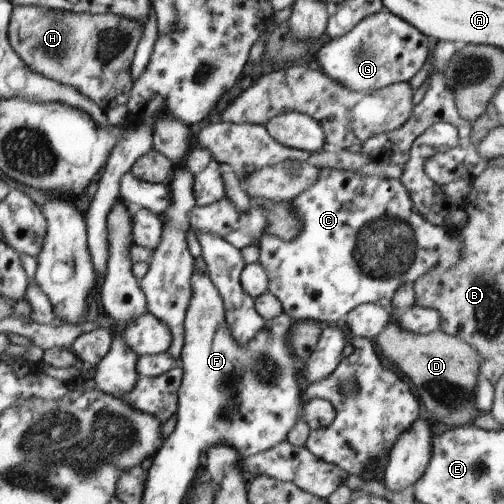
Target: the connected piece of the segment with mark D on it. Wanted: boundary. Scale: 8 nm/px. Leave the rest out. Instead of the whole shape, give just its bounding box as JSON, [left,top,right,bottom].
[372,308,482,427]

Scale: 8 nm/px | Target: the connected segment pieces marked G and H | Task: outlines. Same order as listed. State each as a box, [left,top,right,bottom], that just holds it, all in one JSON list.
[[315,8,429,92],[10,5,144,111]]

